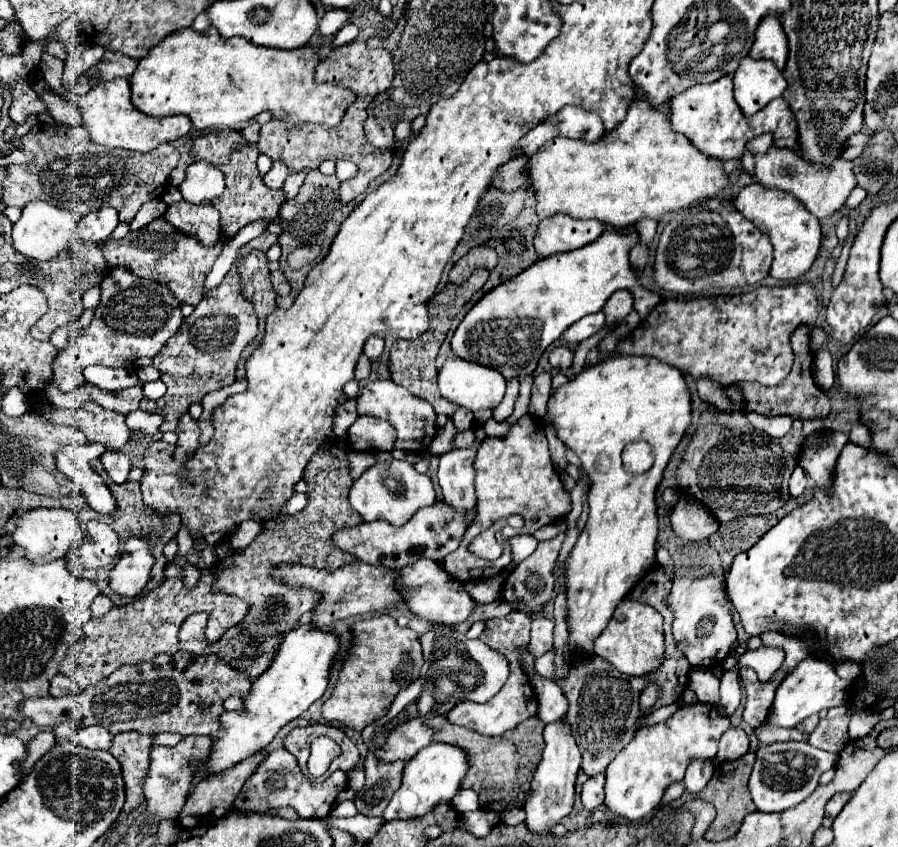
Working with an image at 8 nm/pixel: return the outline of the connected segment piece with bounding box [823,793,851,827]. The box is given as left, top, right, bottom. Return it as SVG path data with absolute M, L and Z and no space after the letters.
M839 793L835 795L829 803L827 803L827 809L825 809L825 819L823 819L823 827L831 827L831 823L835 821L835 817L839 815L839 811L845 807L845 803L849 801L849 793Z

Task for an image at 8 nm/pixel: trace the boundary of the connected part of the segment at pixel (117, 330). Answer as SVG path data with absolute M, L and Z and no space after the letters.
M113 267L101 281L101 303L95 309L91 325L57 355L53 365L53 381L61 391L73 391L87 385L83 371L89 365L121 367L127 371L137 371L143 365L151 365L155 353L161 351L163 343L177 333L183 321L181 301L157 281L147 281L133 275L125 267Z

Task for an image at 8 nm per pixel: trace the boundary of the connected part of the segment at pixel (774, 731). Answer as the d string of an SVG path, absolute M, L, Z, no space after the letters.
M767 722L756 728L754 734L760 743L767 745L778 741L808 741L808 734L801 733L796 728L779 728Z

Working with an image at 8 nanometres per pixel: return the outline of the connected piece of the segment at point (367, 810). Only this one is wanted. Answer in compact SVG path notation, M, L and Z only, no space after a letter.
M367 753L365 757L365 789L363 795L355 795L355 805L361 815L381 817L389 805L393 793L399 789L407 761L381 763L377 757Z

